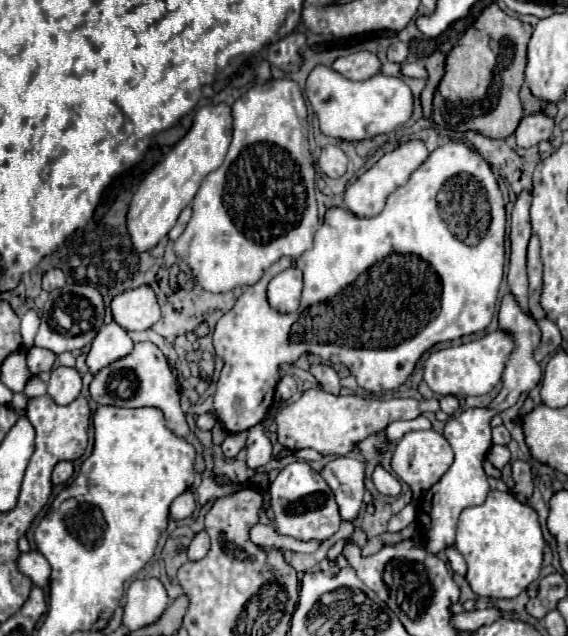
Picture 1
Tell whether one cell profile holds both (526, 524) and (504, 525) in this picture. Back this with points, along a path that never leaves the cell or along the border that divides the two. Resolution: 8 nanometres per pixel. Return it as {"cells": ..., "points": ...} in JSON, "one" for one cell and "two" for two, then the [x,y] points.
{"cells":"one","points":[[510,514]]}

